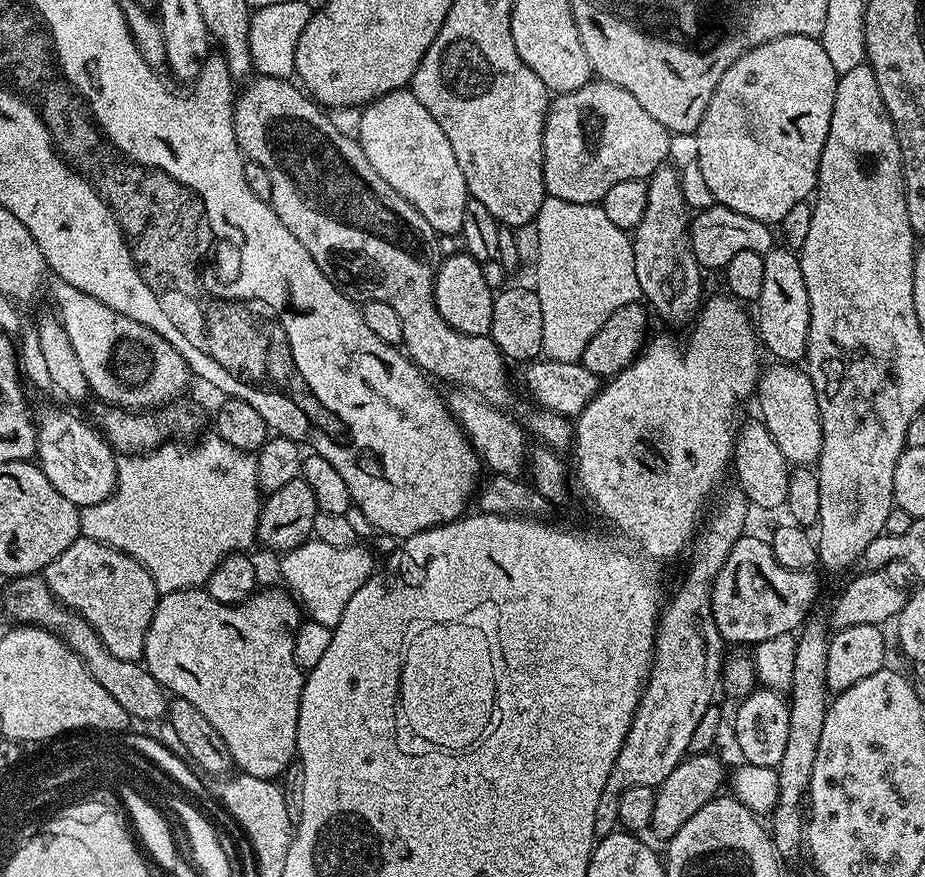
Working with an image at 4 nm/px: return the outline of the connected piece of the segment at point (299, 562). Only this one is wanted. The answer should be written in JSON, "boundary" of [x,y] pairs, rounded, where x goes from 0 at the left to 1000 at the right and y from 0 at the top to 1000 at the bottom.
{"boundary":[[[334,613],[326,623],[302,635],[303,652],[307,656],[306,669],[320,681],[332,706],[334,702],[351,718],[362,716],[365,705],[370,705],[370,696],[374,696],[374,686],[383,682],[387,668],[402,658],[402,629],[389,624],[388,619],[381,620],[377,625],[352,623],[352,618]]]}

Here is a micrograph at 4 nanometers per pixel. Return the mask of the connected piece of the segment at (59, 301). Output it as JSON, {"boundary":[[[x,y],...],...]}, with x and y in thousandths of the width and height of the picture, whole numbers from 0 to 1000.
{"boundary":[[[68,322],[59,326],[62,328],[56,333],[61,341],[59,359],[65,361],[71,382],[76,385],[76,395],[80,395],[84,404],[84,414],[89,417],[89,426],[101,453],[112,456],[108,458],[114,462],[136,465],[139,470],[172,468],[198,453],[195,450],[202,445],[205,434],[203,415],[197,404],[192,404],[192,399],[179,390],[179,385],[162,376],[162,372],[154,372],[154,367],[145,367],[145,363],[128,358],[128,353],[119,353],[119,349],[106,344],[106,340],[97,340],[97,335],[89,335],[89,331],[80,326]]]}

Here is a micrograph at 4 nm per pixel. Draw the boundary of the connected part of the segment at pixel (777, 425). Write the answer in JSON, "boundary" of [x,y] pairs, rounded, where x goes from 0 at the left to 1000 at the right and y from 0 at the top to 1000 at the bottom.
{"boundary":[[[835,413],[821,425],[815,457],[822,464],[821,478],[832,498],[841,506],[853,530],[881,530],[889,513],[889,481],[884,468],[884,449],[880,449],[880,436],[872,423],[861,415]]]}

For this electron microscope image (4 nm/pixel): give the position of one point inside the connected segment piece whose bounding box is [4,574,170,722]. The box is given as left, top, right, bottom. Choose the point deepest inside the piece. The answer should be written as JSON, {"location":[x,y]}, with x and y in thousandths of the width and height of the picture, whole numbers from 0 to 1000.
{"location":[35,688]}

